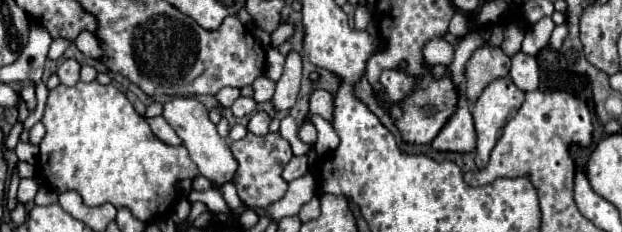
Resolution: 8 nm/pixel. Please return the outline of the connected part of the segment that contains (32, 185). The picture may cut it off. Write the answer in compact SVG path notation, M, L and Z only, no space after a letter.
M24 178L20 180L20 186L18 186L18 202L26 204L26 202L32 202L34 196L38 192L38 184L34 182L34 178Z

